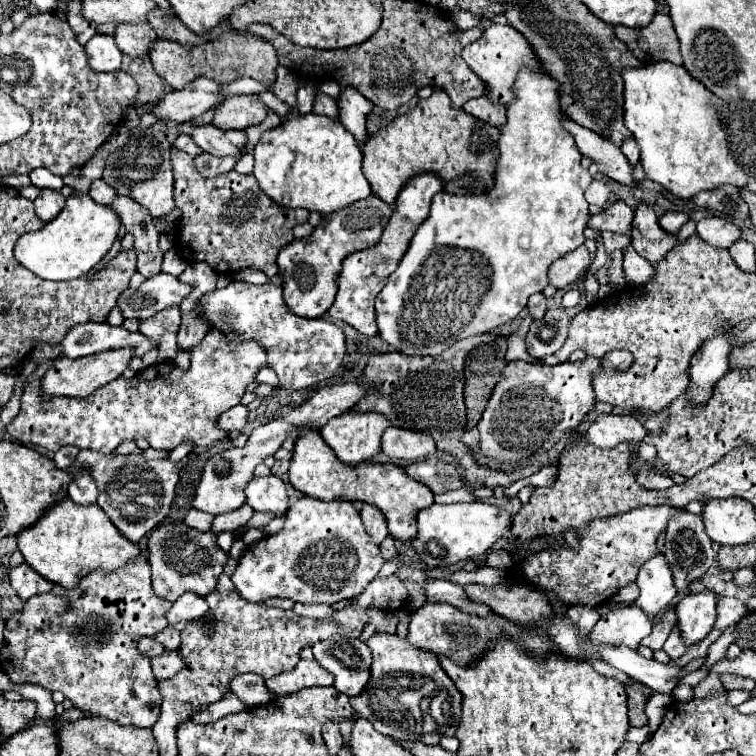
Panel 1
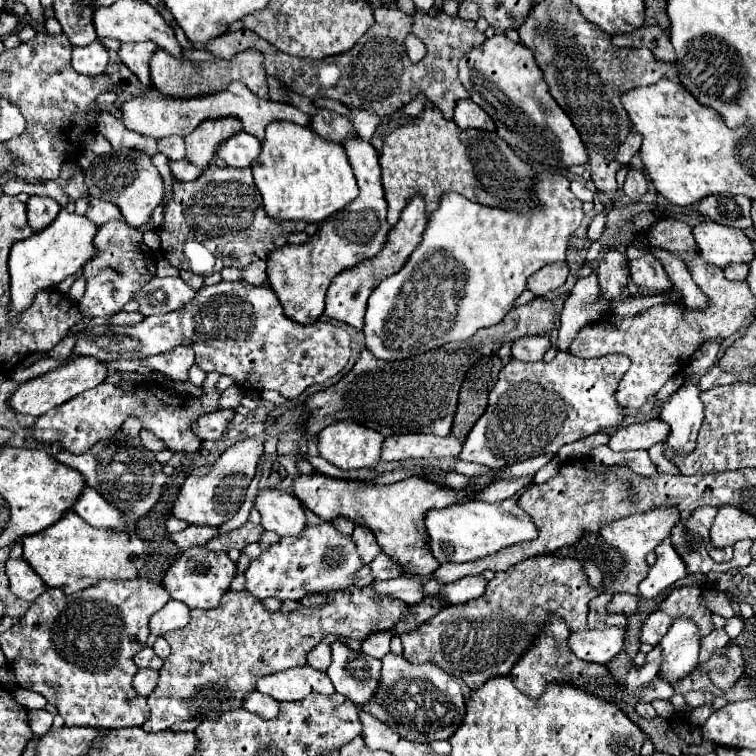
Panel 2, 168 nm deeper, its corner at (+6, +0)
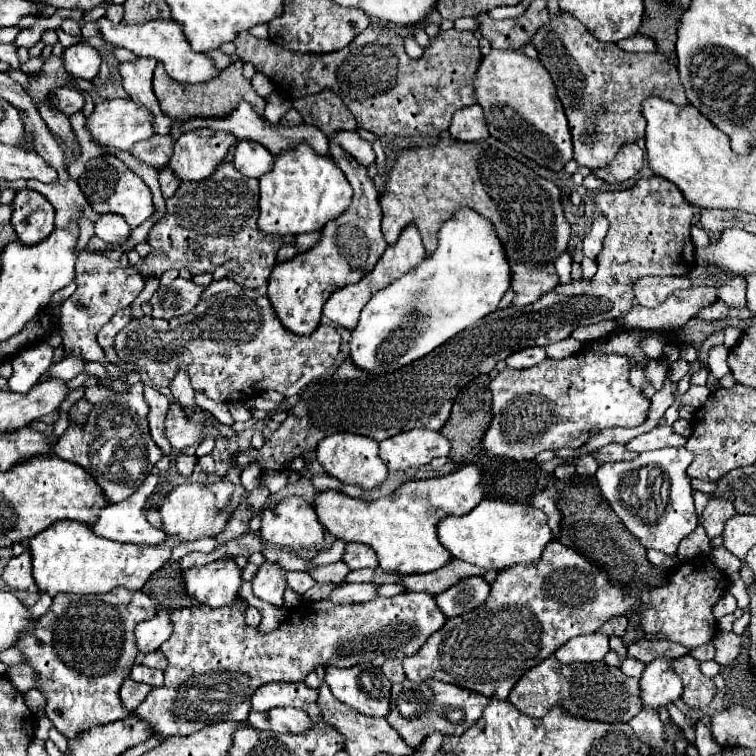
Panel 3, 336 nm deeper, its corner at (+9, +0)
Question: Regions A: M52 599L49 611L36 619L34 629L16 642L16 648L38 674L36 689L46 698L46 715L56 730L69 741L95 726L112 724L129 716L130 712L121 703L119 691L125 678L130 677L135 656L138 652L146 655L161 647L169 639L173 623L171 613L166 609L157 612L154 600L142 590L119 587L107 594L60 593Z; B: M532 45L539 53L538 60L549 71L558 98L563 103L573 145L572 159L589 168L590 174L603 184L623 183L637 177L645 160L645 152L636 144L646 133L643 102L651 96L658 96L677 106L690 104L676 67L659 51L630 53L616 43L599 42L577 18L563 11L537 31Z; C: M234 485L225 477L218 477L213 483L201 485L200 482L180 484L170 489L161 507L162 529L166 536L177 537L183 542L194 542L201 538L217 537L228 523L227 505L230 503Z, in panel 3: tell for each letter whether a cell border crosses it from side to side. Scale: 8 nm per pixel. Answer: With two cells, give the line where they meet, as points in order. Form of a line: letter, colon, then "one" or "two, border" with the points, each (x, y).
A: two, border (157, 612), (148, 619), (141, 621), (133, 630), (135, 647), (138, 651)
B: two, border (635, 143), (625, 143), (610, 162), (591, 170)
C: one

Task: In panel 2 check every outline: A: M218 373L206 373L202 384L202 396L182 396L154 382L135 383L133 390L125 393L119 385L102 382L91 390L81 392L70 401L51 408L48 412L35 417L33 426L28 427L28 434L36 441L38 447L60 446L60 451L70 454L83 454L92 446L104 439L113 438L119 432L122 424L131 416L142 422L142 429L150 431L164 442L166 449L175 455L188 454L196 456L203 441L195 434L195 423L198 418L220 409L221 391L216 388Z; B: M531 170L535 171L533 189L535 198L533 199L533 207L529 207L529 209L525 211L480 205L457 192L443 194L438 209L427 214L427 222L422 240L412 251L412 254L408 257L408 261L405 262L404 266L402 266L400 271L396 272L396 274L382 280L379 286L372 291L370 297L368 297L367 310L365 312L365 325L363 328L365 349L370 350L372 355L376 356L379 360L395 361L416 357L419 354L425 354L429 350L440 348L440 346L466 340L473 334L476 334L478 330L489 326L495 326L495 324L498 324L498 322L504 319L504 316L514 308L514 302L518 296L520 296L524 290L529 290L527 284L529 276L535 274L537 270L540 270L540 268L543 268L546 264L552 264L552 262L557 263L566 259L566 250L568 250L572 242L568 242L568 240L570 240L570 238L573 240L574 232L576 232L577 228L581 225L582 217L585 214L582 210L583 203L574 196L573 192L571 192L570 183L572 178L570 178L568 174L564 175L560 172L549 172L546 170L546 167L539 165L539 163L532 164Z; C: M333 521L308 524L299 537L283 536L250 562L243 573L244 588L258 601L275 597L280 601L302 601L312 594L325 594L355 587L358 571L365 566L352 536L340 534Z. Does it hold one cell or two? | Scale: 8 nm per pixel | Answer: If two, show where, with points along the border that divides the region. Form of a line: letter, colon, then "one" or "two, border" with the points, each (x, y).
A: one
B: one
C: one

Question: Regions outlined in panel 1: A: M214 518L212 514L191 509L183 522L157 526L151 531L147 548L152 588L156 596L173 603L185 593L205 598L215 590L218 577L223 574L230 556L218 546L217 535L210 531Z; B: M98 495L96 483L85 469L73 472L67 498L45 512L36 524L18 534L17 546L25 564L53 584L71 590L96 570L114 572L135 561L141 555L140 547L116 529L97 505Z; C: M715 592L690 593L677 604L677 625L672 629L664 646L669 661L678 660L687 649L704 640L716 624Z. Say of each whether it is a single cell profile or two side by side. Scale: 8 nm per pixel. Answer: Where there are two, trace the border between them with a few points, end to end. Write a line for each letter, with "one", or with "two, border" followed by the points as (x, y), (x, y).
A: two, border (183, 520), (190, 527), (209, 531)
B: two, border (67, 498), (82, 505), (96, 505)
C: two, border (676, 625), (678, 635), (687, 648)

